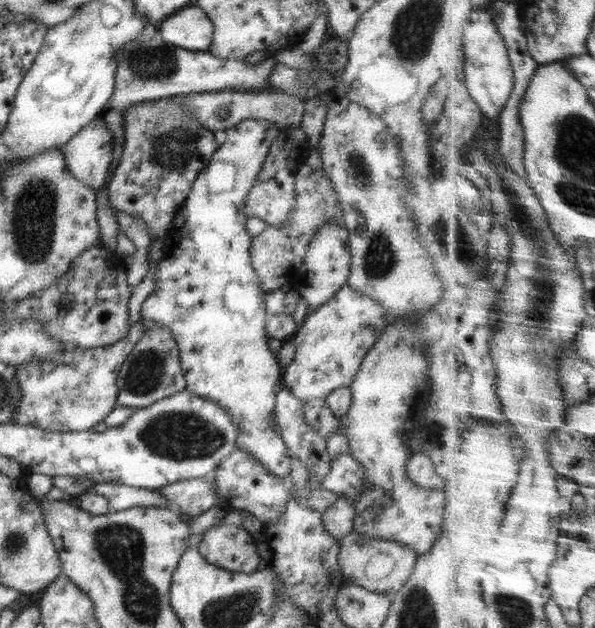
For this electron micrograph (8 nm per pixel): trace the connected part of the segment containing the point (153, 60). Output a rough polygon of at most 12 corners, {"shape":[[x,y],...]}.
{"shape":[[158,36],[117,52],[115,91],[102,110],[113,137],[123,111],[221,90],[268,92],[277,62],[255,65],[189,51]]}

